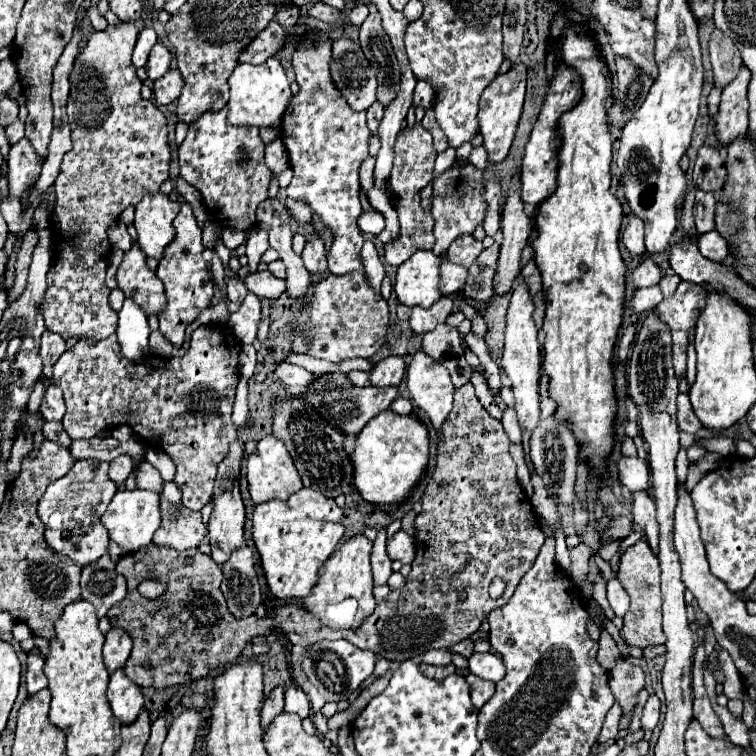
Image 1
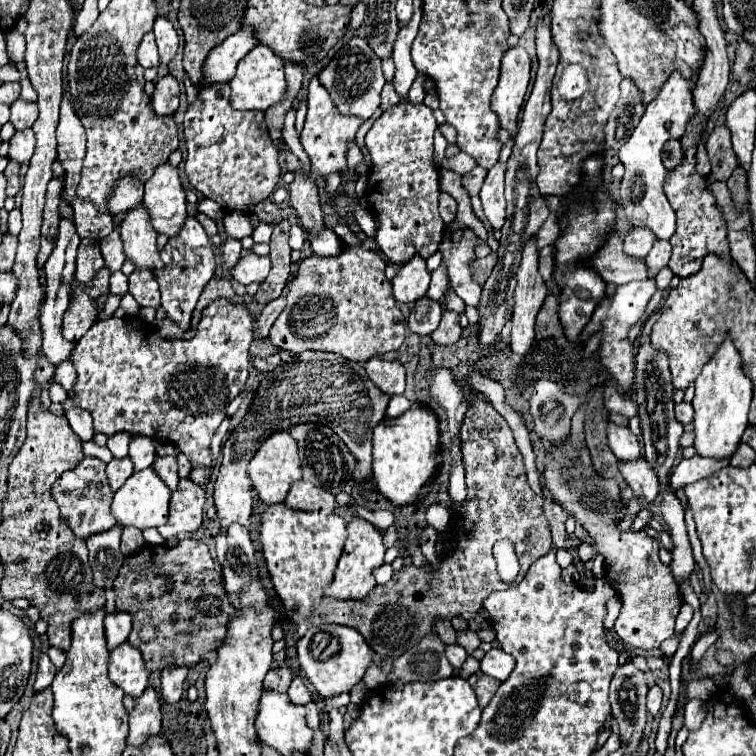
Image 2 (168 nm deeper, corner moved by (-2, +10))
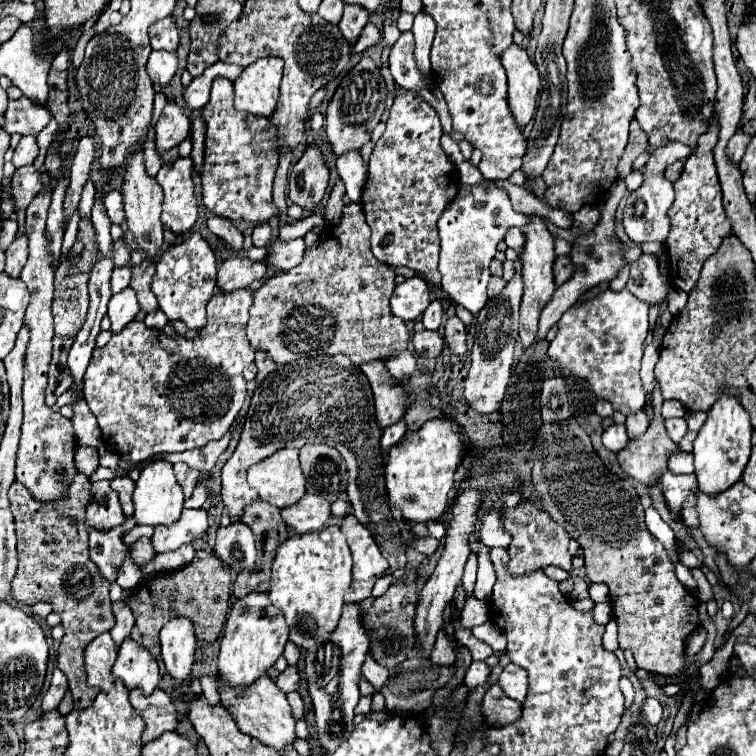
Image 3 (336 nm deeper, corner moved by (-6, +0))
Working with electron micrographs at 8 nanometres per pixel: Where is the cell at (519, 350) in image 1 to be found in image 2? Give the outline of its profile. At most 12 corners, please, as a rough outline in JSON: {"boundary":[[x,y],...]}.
{"boundary":[[536,236],[522,250],[514,290],[514,354],[534,342],[534,320],[548,294],[538,272]]}

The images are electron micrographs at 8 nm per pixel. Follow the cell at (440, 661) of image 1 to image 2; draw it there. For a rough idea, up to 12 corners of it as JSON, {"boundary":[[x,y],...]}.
{"boundary":[[458,644],[446,648],[446,658],[454,668],[466,662],[468,652]]}

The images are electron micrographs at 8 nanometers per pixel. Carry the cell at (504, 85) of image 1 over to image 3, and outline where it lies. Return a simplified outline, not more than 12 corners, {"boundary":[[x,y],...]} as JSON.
{"boundary":[[524,48],[502,54],[508,106],[524,128],[534,112],[540,74]]}

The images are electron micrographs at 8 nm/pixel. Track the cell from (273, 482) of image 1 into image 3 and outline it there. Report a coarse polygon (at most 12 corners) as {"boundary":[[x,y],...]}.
{"boundary":[[296,448],[248,470],[260,500],[286,508],[306,494]]}

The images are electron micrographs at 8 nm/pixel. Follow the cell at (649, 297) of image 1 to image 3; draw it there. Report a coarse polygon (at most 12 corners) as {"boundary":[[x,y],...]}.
{"boundary":[[626,288],[572,306],[548,356],[624,416],[648,308]]}

